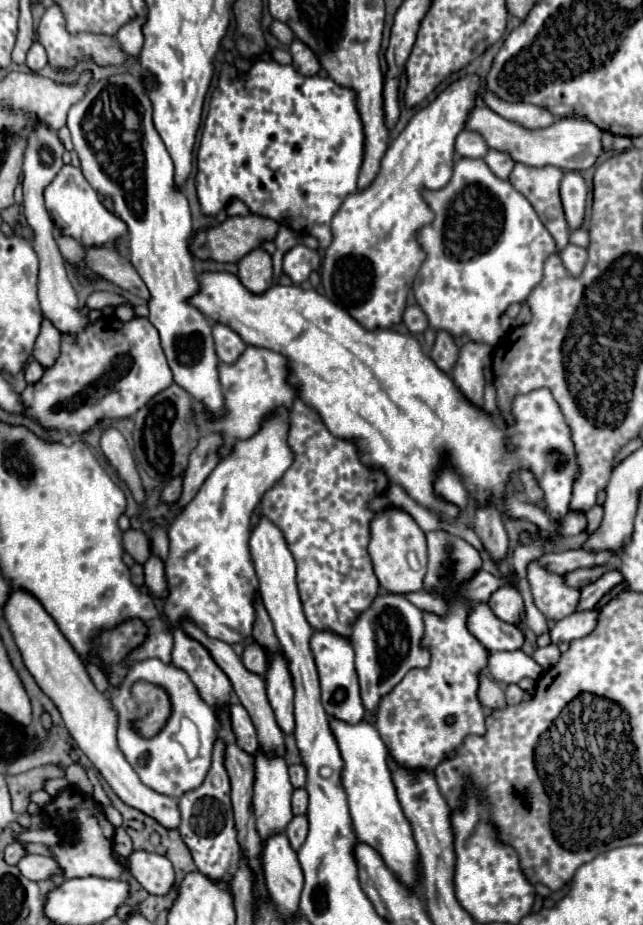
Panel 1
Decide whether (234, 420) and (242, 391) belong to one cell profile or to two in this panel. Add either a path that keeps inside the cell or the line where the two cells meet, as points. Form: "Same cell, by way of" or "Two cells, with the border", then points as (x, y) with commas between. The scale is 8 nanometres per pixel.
Same cell, by way of (238, 406)

